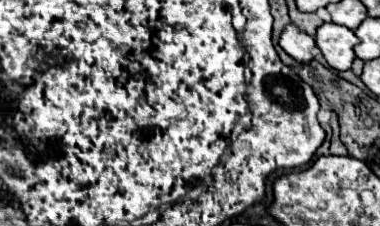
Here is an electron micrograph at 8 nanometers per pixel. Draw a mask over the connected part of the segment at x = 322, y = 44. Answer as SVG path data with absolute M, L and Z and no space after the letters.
M322 23L316 29L316 45L322 51L328 65L336 71L346 71L352 67L354 61L354 45L358 43L358 37L352 29L334 25L334 23Z

